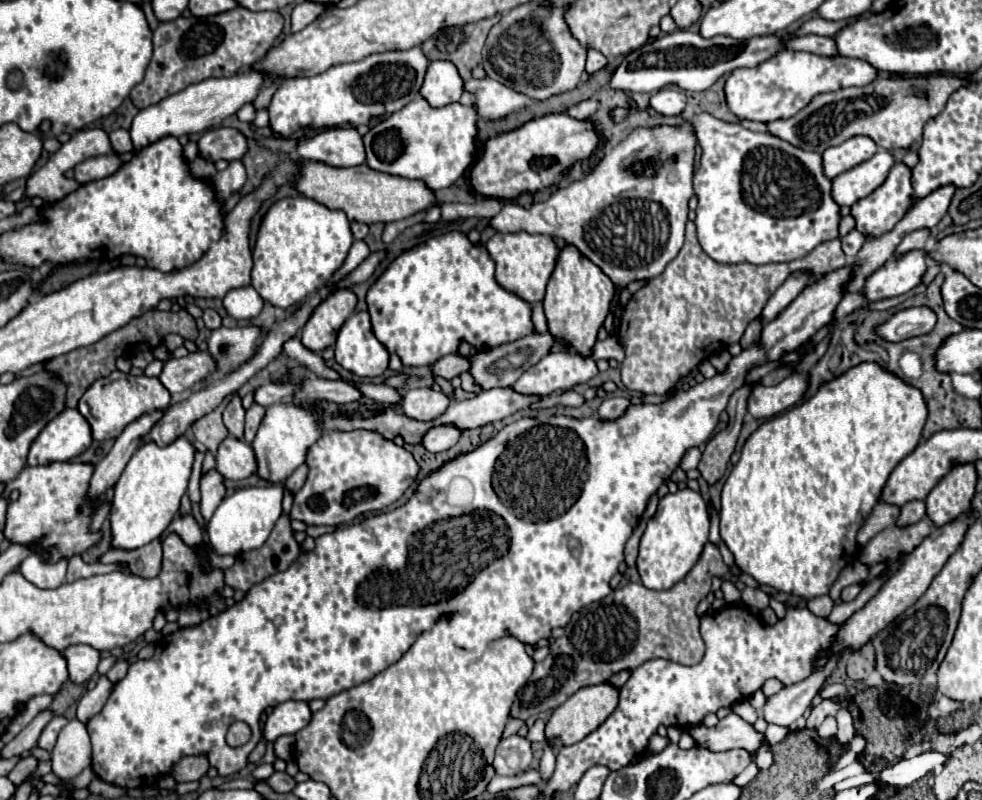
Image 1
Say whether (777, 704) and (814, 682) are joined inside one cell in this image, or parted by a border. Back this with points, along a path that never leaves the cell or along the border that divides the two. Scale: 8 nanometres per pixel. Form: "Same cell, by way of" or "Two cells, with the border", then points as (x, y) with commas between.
Same cell, by way of (795, 692)

